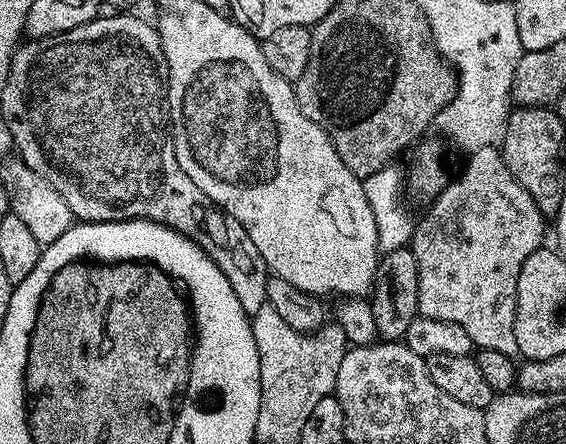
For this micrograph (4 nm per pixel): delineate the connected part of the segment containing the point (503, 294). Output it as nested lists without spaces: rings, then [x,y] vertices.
[[[489,144],[473,149],[466,169],[451,179],[441,193],[433,197],[426,217],[414,226],[412,251],[418,271],[418,314],[428,319],[447,320],[468,330],[475,349],[500,350],[500,354],[518,356],[516,346],[516,286],[520,282],[520,266],[536,249],[543,247],[547,217],[532,202],[532,194],[512,178],[501,151]]]

